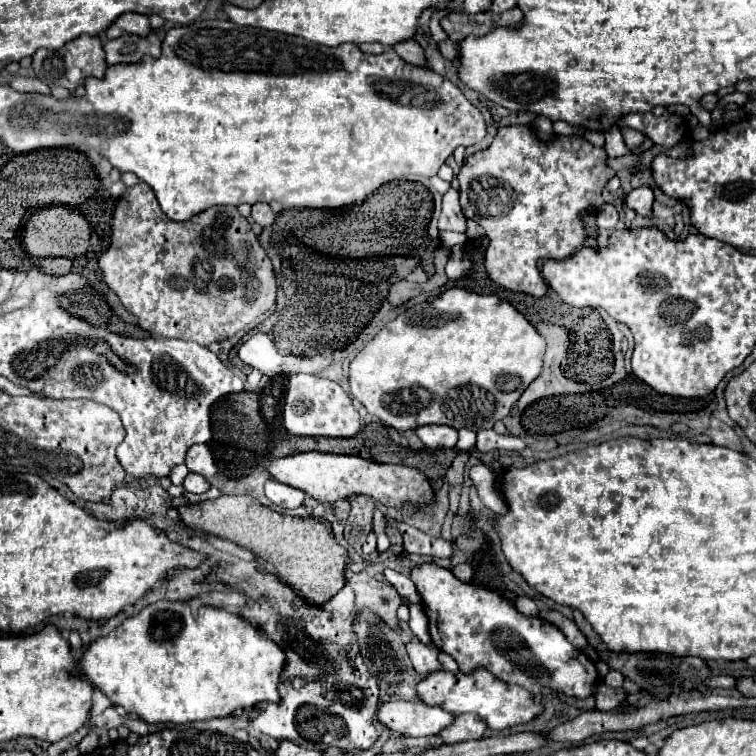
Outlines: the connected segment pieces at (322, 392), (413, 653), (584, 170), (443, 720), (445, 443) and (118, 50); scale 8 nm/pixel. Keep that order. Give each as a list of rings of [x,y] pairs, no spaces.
[[[298,373],[290,377],[290,393],[284,403],[284,427],[290,435],[308,437],[354,437],[360,431],[360,415],[350,395],[334,381]]]
[[[412,637],[408,643],[406,643],[406,651],[410,655],[410,661],[414,665],[414,669],[424,677],[436,669],[440,669],[440,663],[438,663],[438,649],[432,647],[432,645],[426,645],[422,643],[420,639]]]
[[[530,125],[500,127],[492,145],[466,157],[458,173],[460,207],[464,215],[476,221],[490,239],[486,249],[488,277],[504,289],[544,297],[548,287],[540,273],[540,263],[544,259],[566,259],[584,245],[588,231],[584,229],[580,213],[590,205],[604,203],[602,189],[614,175],[616,173],[606,167],[606,151],[594,147],[580,135],[554,135],[552,139],[542,141]]]
[[[388,701],[376,711],[376,717],[394,733],[406,737],[438,735],[454,719],[448,711],[438,705],[426,705],[422,701]]]
[[[448,425],[418,427],[416,435],[430,449],[452,449],[458,441],[458,431],[454,427],[448,427]]]
[[[150,31],[150,35],[146,35],[146,37],[122,35],[122,37],[114,39],[114,41],[106,41],[104,51],[106,51],[108,65],[136,63],[146,53],[150,53],[152,57],[158,57],[160,55],[160,39],[158,39],[158,35],[154,31]]]

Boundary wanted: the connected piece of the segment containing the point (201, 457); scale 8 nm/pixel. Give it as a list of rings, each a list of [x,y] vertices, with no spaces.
[[[204,443],[192,445],[188,449],[186,467],[190,469],[190,473],[198,473],[198,475],[202,475],[206,479],[212,479],[218,473],[218,469],[214,465],[214,459],[212,459],[212,455],[210,455],[210,451],[208,451],[208,447]]]

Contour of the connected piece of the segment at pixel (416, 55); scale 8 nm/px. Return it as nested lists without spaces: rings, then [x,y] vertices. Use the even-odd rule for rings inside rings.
[[[406,39],[394,45],[394,51],[406,61],[406,63],[414,63],[414,65],[426,65],[426,55],[424,49],[414,41],[414,39]]]

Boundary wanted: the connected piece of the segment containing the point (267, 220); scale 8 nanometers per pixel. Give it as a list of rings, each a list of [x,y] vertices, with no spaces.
[[[254,203],[254,205],[252,205],[252,219],[254,219],[258,225],[262,225],[262,227],[270,227],[270,225],[274,223],[276,215],[274,215],[274,211],[270,209],[268,203]]]

